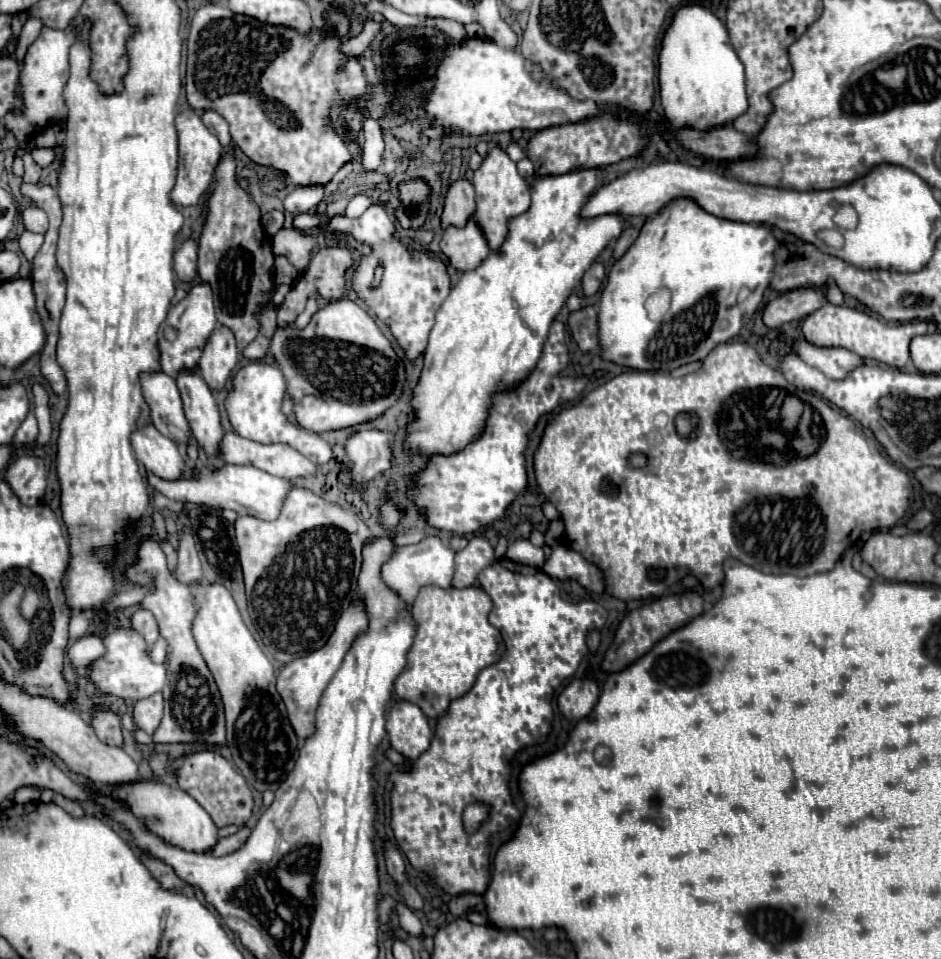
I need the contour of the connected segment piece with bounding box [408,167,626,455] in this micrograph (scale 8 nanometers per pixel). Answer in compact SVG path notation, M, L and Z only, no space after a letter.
M604 167L572 169L564 175L542 175L530 183L532 205L526 213L508 221L508 235L500 249L492 251L476 269L464 271L450 295L436 313L436 325L430 331L428 347L424 353L424 367L414 389L414 421L410 425L408 449L412 453L452 453L468 445L484 431L484 419L488 417L488 403L494 391L514 387L528 377L528 371L536 367L542 345L548 335L548 327L556 313L580 283L584 271L594 259L622 235L626 217L618 213L582 217L580 211L586 201L596 193L606 177Z

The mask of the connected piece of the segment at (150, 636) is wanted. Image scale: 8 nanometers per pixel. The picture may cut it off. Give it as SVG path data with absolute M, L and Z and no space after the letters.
M138 609L134 615L132 615L132 629L144 637L148 649L152 649L152 645L156 643L156 639L160 637L158 633L158 627L156 627L156 619L150 611L144 611L144 609Z

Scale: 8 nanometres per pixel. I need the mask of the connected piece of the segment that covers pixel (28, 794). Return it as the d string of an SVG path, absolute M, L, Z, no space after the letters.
M22 787L14 794L14 802L17 804L25 804L37 802L40 799L41 790L35 787Z

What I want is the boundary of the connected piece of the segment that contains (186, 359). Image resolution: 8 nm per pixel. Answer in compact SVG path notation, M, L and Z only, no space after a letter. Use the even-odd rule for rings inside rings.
M194 283L188 295L168 311L166 321L160 325L158 351L160 351L162 371L176 377L180 371L196 369L204 343L214 327L216 327L216 319L214 319L214 305L212 305L212 289L208 287L208 283Z

